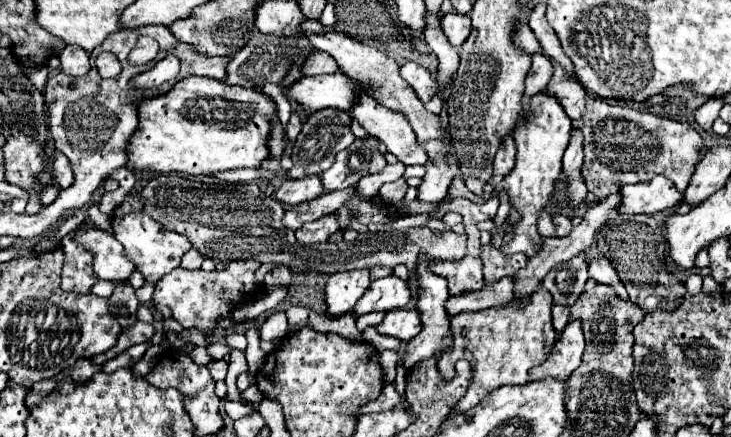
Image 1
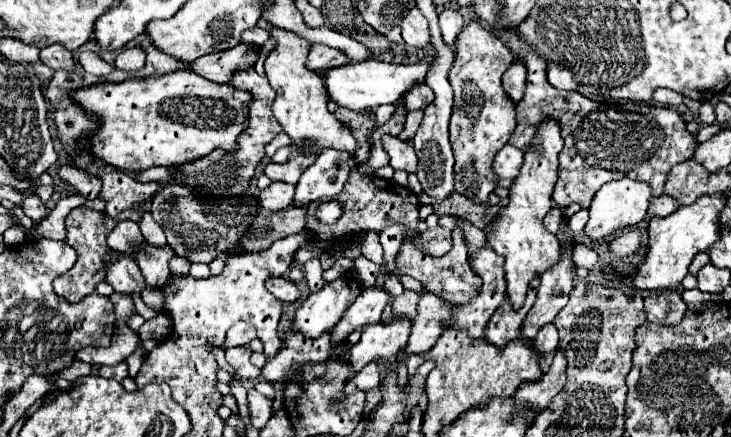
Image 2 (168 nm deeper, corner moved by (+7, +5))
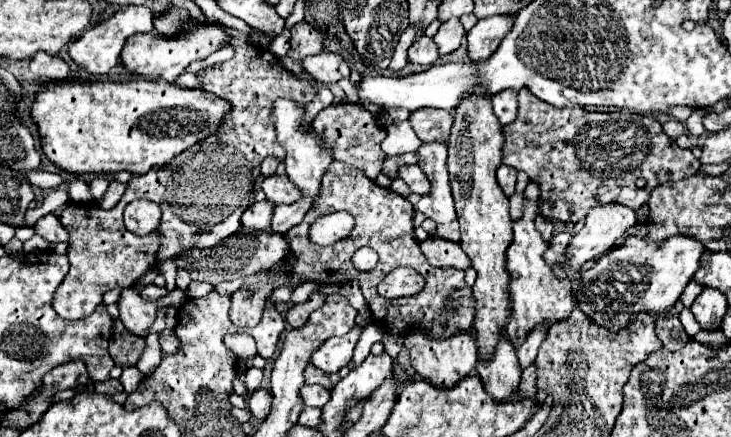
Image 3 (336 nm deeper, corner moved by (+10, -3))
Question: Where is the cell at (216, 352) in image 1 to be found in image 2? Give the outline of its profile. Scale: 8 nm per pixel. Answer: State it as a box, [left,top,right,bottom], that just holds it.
[225,322,255,348]

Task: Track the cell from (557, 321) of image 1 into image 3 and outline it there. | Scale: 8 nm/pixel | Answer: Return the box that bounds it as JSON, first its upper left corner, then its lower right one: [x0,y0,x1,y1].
[518,364,536,400]

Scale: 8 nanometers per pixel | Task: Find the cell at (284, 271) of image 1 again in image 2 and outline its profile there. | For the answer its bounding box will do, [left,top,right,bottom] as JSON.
[265,276,299,302]

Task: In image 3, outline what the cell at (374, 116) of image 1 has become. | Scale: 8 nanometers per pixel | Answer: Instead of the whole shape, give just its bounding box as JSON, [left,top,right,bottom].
[400,166,430,194]

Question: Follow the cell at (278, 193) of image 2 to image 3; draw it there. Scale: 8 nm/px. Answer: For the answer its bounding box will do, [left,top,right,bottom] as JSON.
[242,200,274,232]

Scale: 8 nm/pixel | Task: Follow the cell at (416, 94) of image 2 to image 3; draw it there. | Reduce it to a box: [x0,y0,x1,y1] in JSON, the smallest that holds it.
[410,110,452,142]

